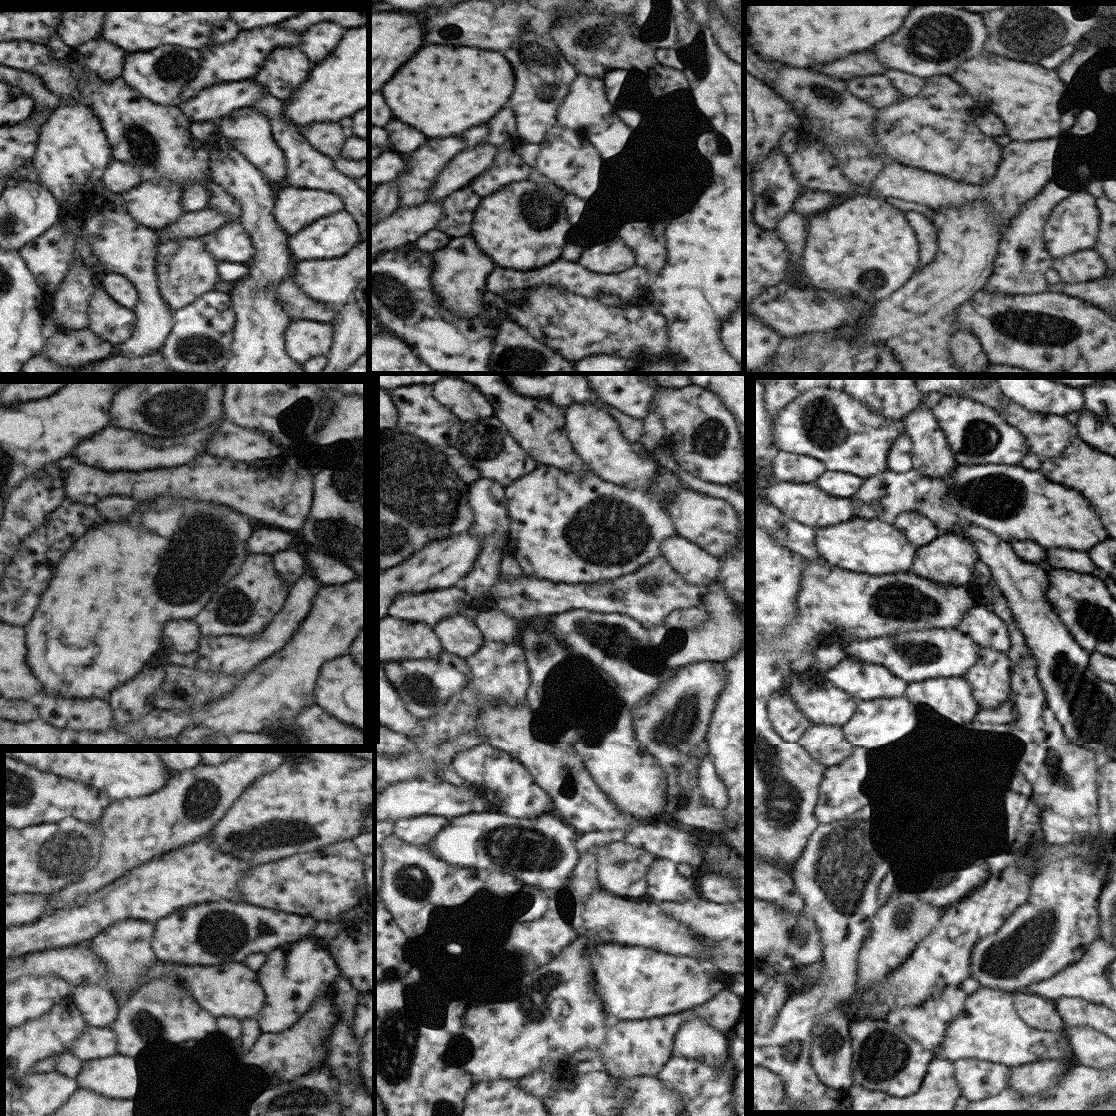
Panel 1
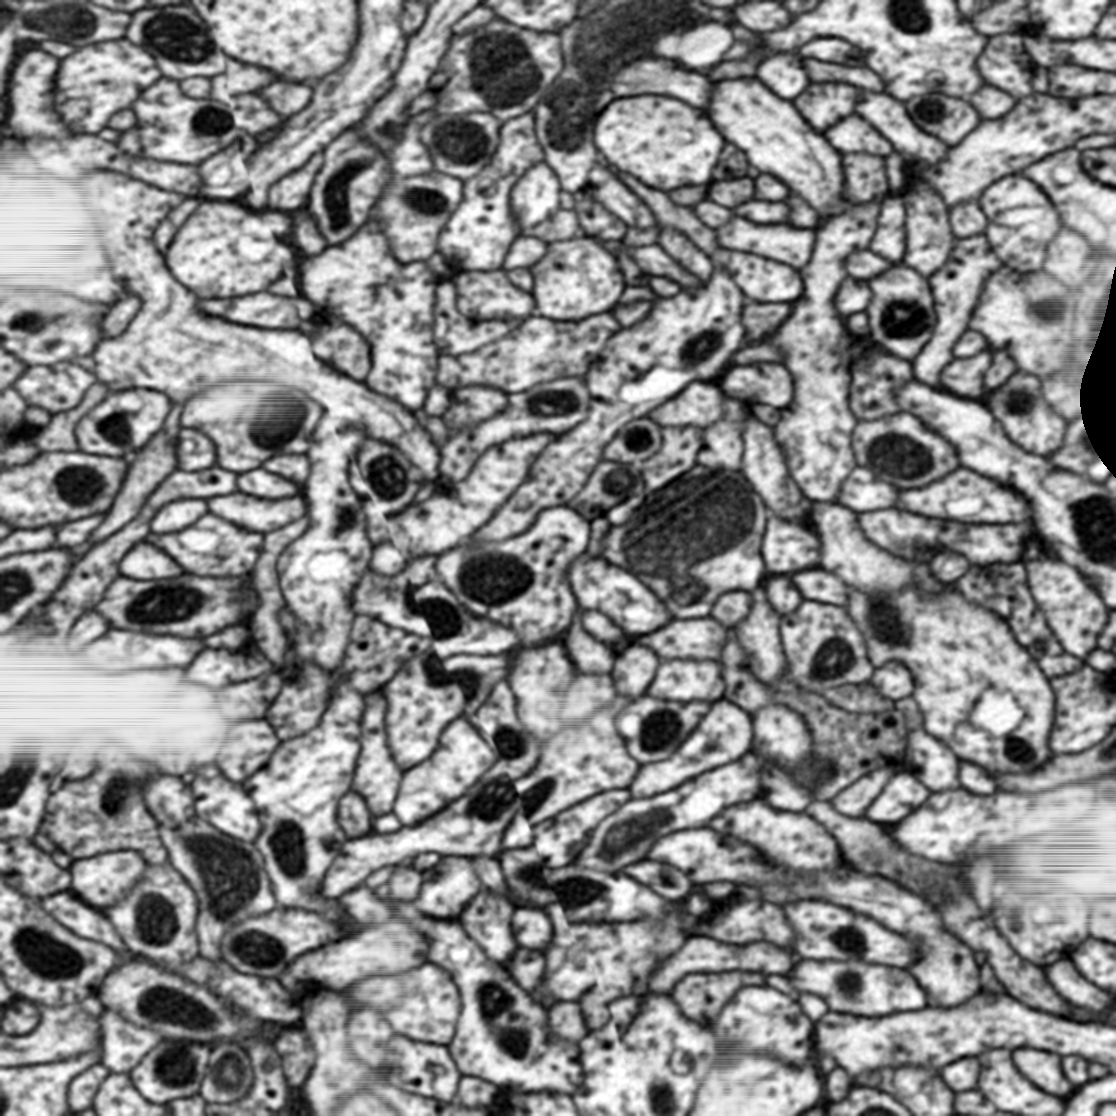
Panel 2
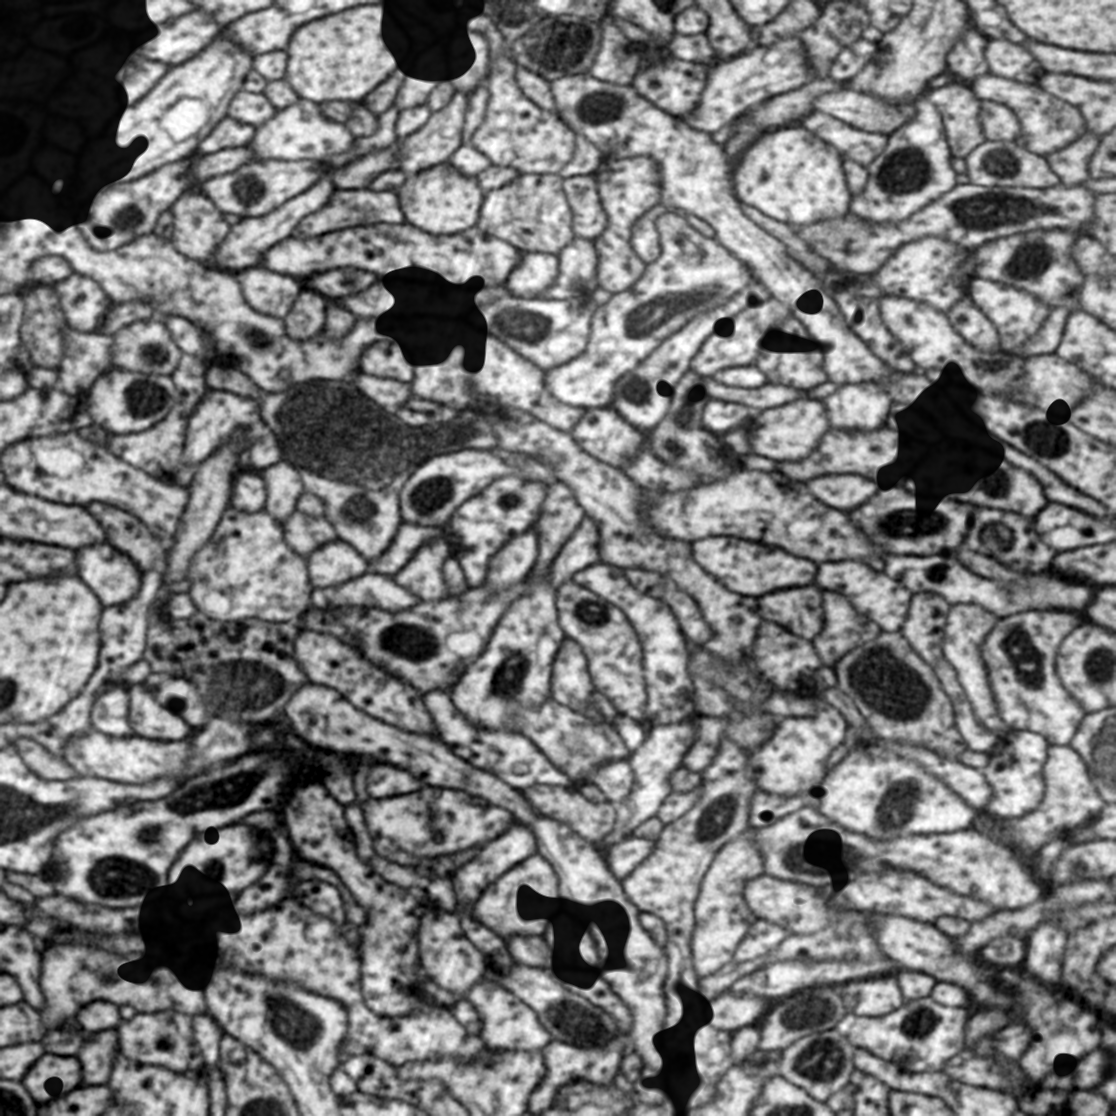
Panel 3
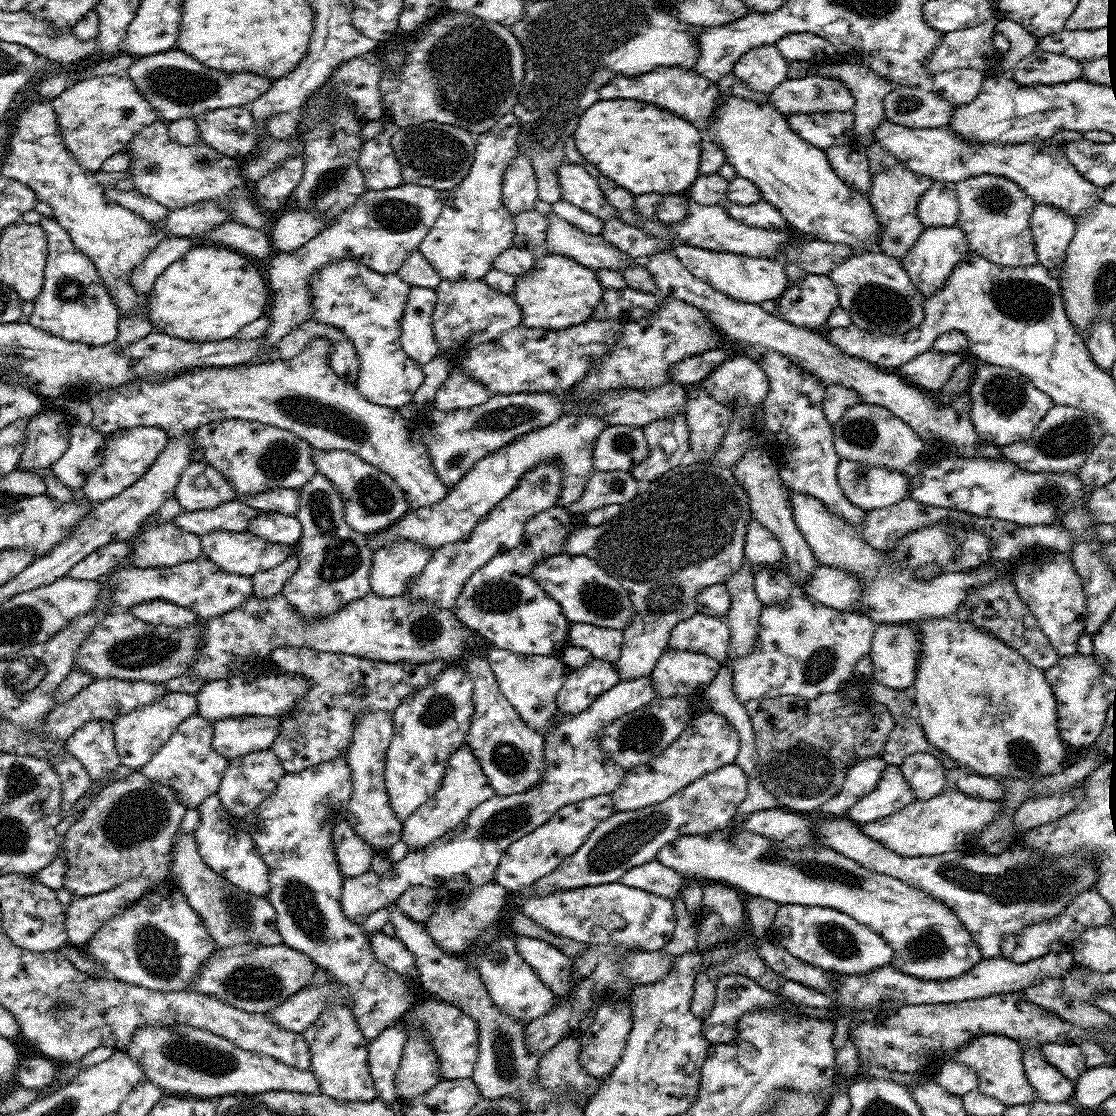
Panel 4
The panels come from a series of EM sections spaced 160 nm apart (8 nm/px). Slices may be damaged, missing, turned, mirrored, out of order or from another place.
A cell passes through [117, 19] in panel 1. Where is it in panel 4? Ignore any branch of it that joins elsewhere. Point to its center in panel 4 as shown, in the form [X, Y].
[882, 2]

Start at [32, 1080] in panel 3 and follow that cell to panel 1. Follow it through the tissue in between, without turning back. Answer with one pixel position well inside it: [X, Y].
[119, 1077]

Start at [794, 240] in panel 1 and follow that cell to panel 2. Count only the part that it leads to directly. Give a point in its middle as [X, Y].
[306, 236]

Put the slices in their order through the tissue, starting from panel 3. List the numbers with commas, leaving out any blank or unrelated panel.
3, 4, 2, 1

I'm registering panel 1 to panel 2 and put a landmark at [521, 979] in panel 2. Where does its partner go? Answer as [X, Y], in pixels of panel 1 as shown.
[540, 957]

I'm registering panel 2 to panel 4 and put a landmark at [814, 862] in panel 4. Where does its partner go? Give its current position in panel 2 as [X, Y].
[815, 863]

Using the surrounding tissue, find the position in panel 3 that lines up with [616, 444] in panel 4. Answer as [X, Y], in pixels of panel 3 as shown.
[388, 349]

